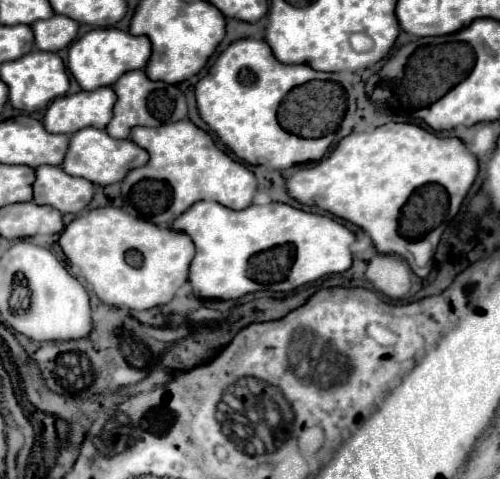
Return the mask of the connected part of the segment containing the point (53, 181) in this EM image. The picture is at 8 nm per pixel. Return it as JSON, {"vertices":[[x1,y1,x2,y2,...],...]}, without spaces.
{"vertices":[[39,166,33,190,37,204,53,206,63,214,75,214,91,202,95,186,85,178,69,176,61,166]]}

